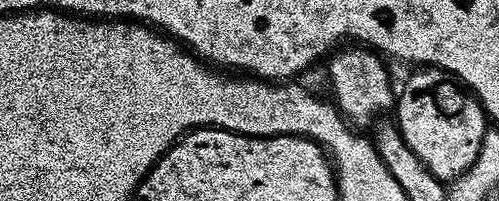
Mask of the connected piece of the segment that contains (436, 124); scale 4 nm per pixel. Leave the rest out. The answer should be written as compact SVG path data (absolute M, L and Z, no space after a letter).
M424 66L413 72L416 73L405 82L404 89L401 92L399 89L395 97L394 123L400 129L406 146L410 146L410 150L422 158L430 174L442 182L448 182L460 173L467 172L476 160L482 139L479 122L472 120L477 109L469 93L444 69Z

